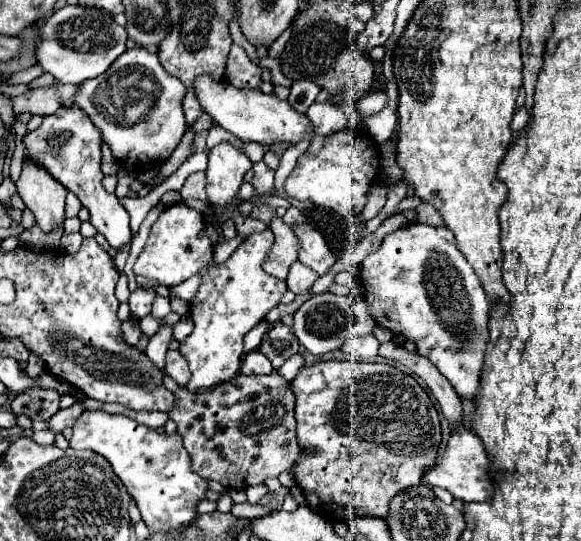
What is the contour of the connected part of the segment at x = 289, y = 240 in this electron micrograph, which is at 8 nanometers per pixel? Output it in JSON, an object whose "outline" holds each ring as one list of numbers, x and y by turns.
{"outline":[[278,215,272,217,270,221,270,231,276,237,276,243,268,255,268,261,264,265,264,269,280,279,286,279,288,275,288,267,298,259,296,257,296,249,300,247,300,243,296,241,296,235,292,233,292,227,286,225]]}

